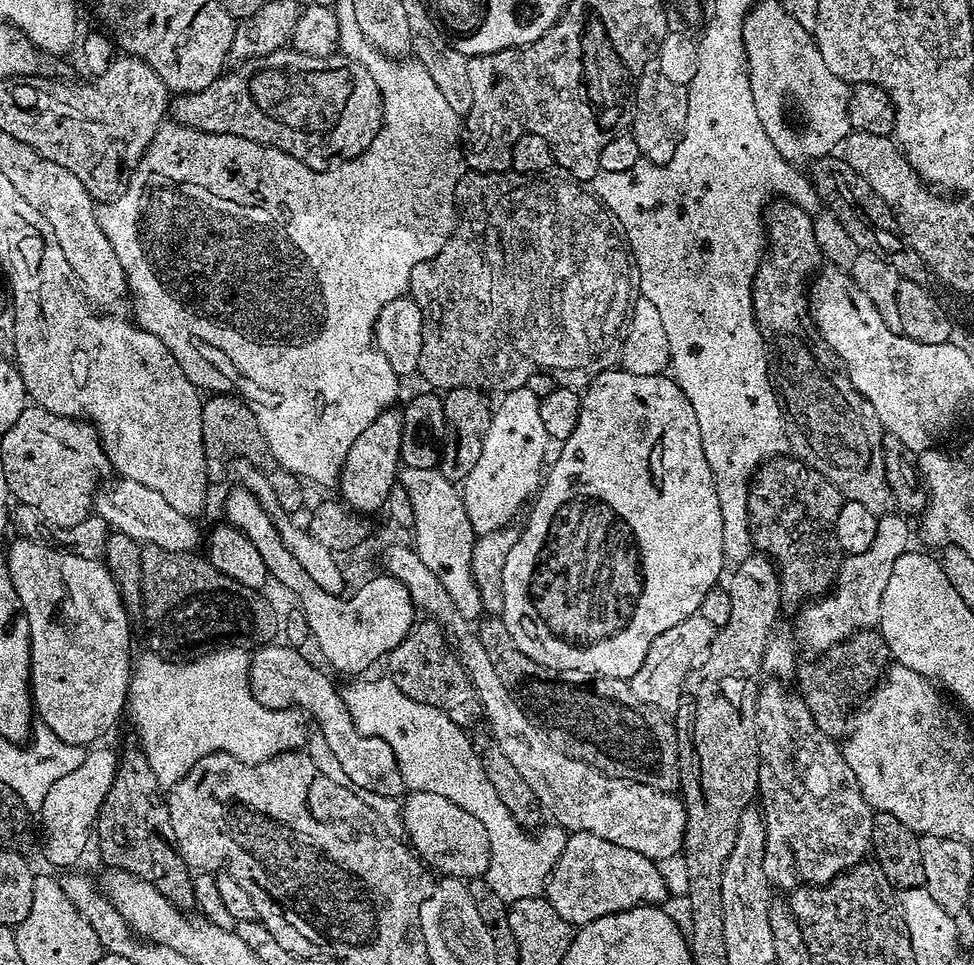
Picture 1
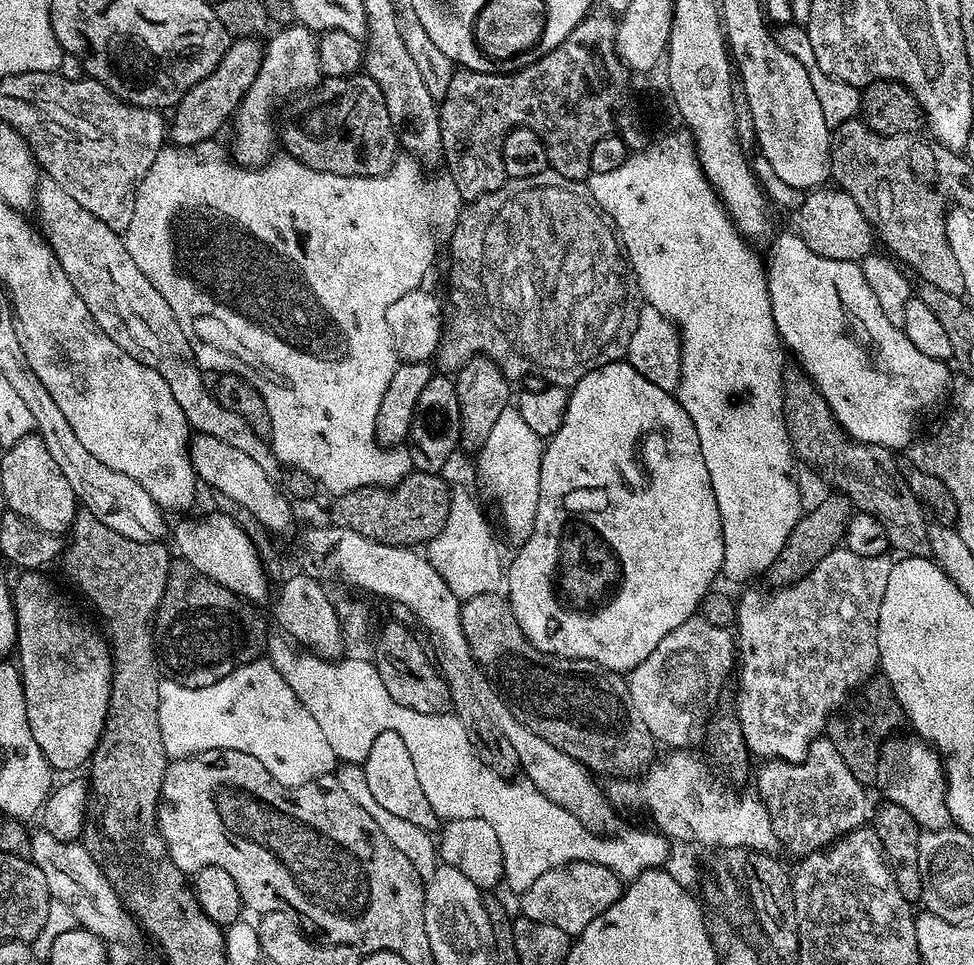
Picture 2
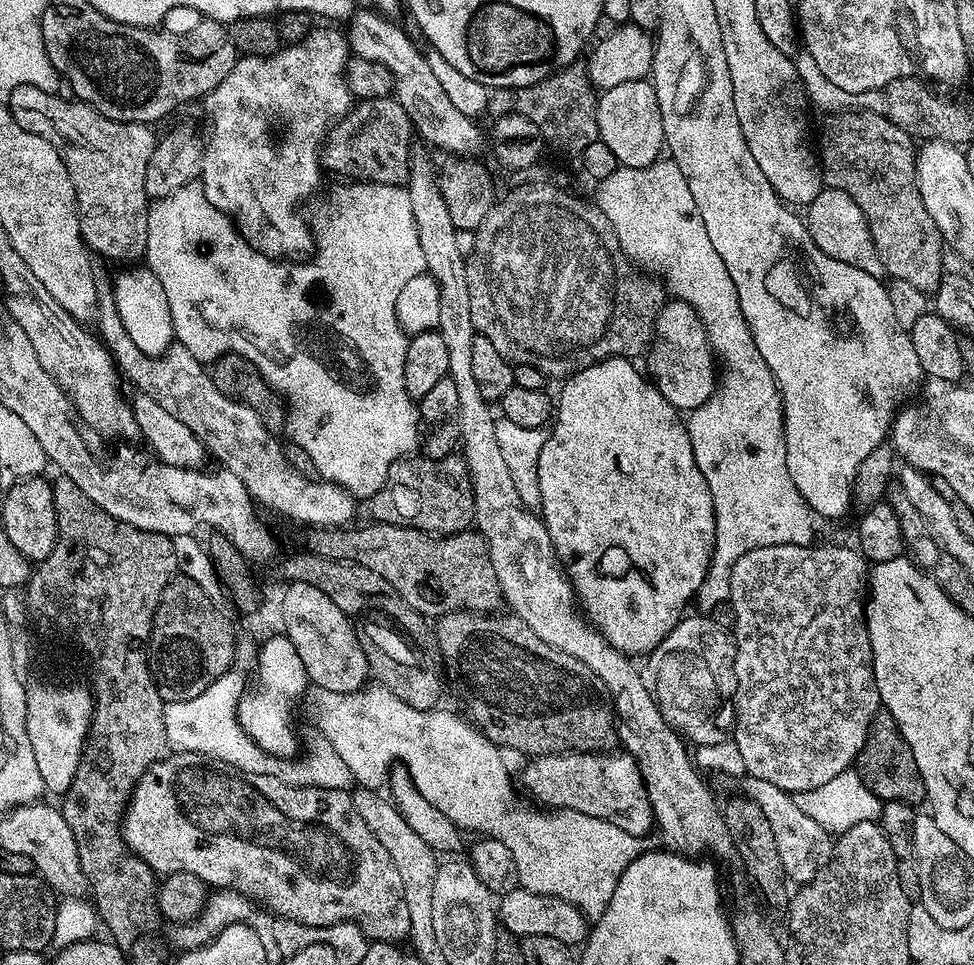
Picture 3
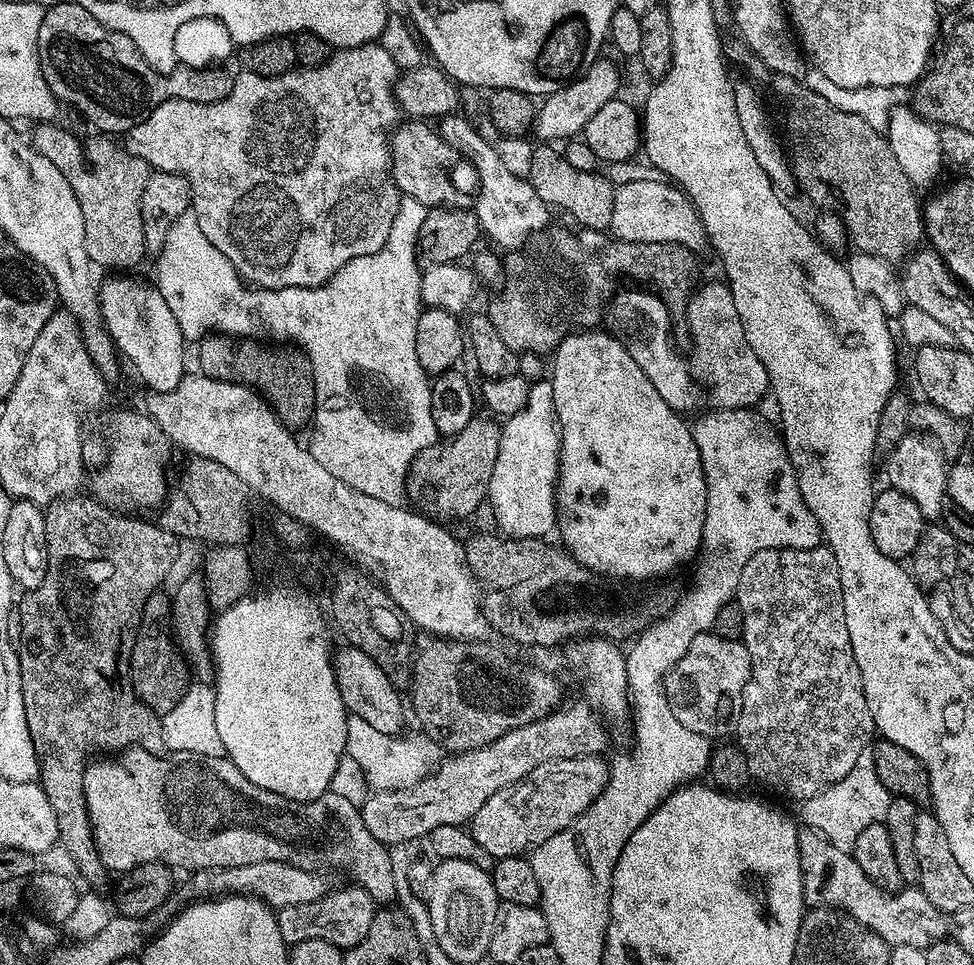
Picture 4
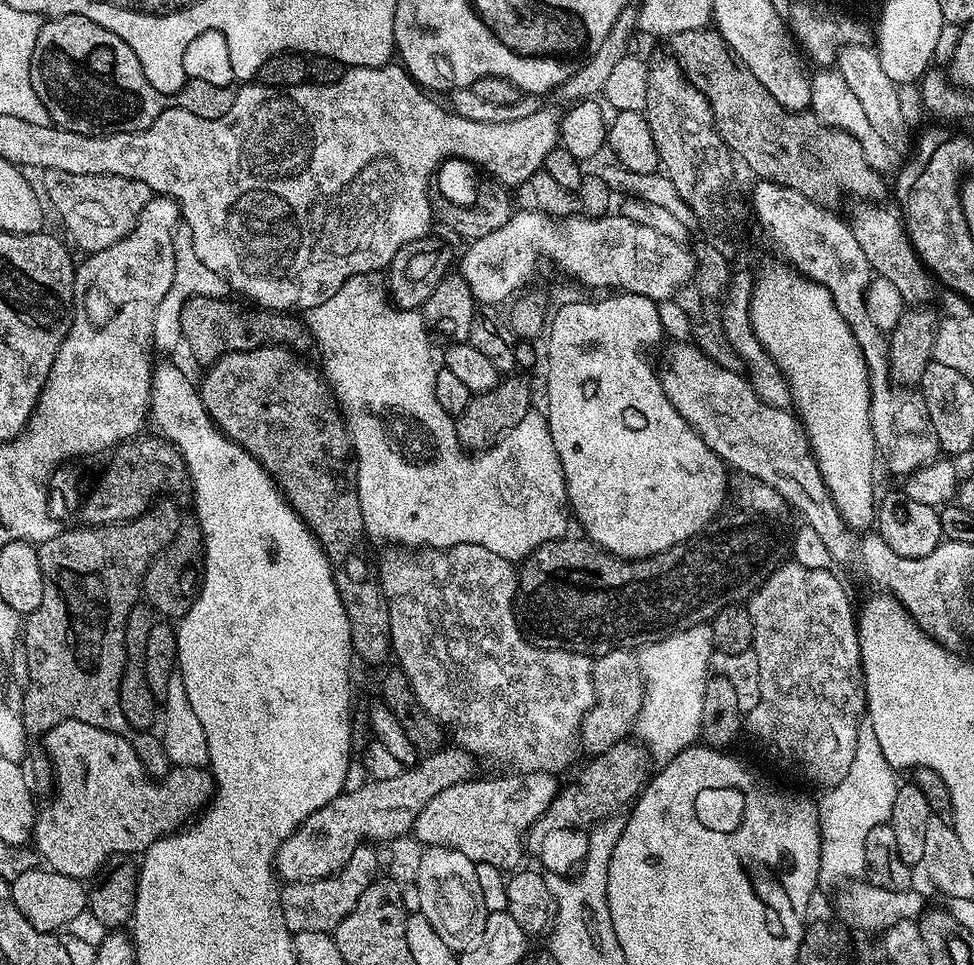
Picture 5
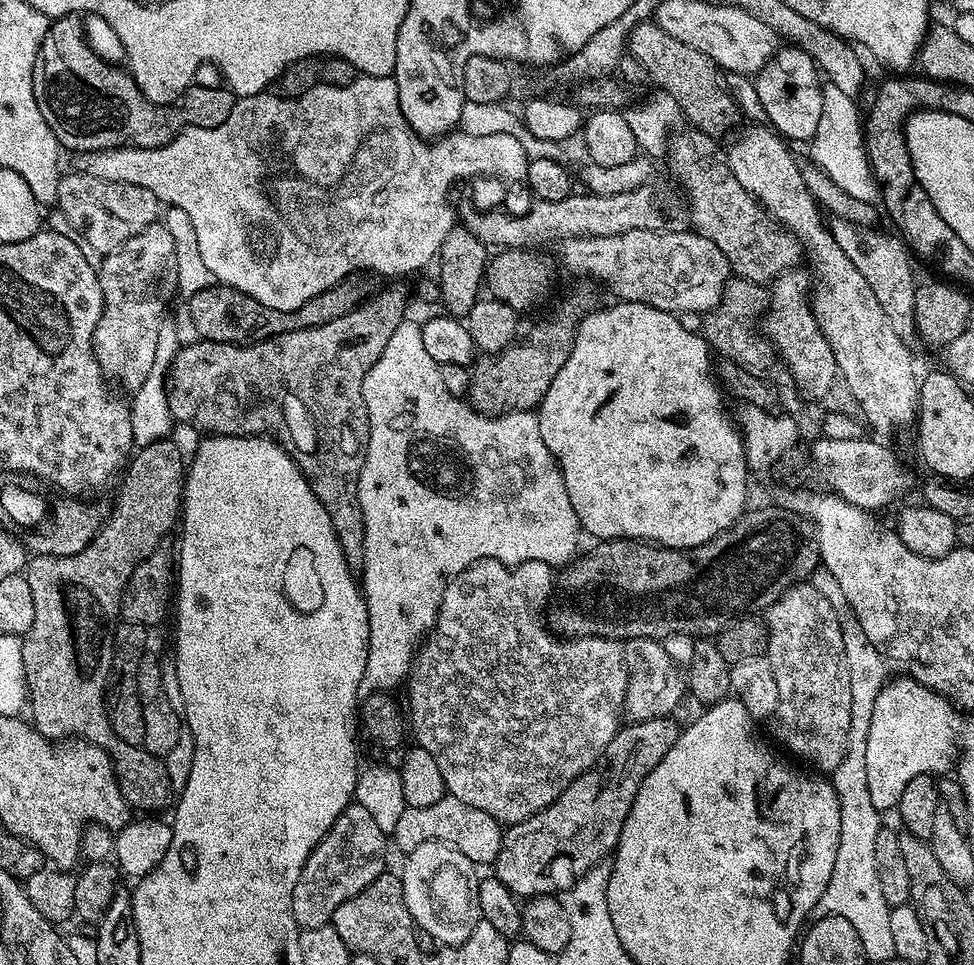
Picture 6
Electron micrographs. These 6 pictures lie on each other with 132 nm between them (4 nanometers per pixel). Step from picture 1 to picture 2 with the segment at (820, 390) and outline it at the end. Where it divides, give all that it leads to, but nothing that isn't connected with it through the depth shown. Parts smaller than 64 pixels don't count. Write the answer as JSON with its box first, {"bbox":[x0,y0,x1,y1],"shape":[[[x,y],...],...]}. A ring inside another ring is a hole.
{"bbox":[784,366,931,557],"shape":[[[788,366],[784,370],[784,421],[793,453],[810,467],[817,468],[836,487],[833,489],[837,493],[848,497],[853,509],[878,518],[878,522],[886,526],[888,542],[893,549],[897,548],[904,556],[931,557],[925,509],[914,498],[893,453],[881,444],[862,444],[849,438],[832,417],[830,406],[815,382],[799,366]]]}

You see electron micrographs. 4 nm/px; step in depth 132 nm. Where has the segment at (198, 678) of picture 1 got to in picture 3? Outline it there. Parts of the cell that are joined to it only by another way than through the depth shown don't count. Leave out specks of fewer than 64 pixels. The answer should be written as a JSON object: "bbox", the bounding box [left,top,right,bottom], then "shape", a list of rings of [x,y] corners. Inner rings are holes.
{"bbox":[168,676,354,792],"shape":[[[225,676],[211,691],[193,700],[192,704],[179,704],[168,708],[169,749],[177,752],[197,752],[209,756],[211,760],[232,760],[231,766],[244,772],[254,774],[268,773],[276,776],[282,782],[295,784],[297,788],[329,788],[348,792],[354,781],[345,760],[341,759],[327,738],[314,734],[308,740],[308,749],[299,758],[281,758],[269,756],[261,750],[254,741],[242,730],[240,720],[236,717],[233,704],[236,702],[236,692],[240,692],[239,676]]]}

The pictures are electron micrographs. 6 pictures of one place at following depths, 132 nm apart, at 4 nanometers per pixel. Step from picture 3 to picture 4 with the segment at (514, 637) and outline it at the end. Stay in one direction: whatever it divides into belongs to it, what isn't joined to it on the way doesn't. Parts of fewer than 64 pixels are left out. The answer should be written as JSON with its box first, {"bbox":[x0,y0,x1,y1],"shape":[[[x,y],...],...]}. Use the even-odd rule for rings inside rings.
{"bbox":[410,634,561,754],"shape":[[[431,634],[417,635],[416,644],[414,646],[414,662],[412,664],[412,672],[410,668],[410,680],[412,676],[412,690],[410,692],[410,708],[414,710],[414,714],[421,726],[421,731],[429,737],[432,737],[441,749],[447,750],[449,753],[455,754],[465,752],[471,748],[478,746],[486,746],[490,742],[494,742],[498,738],[502,738],[502,734],[506,734],[510,730],[518,730],[518,726],[526,726],[530,722],[534,722],[538,718],[547,716],[549,712],[556,711],[561,707],[560,700],[560,684],[548,672],[539,672],[536,668],[527,668],[526,665],[520,664],[508,658],[500,649],[486,643],[486,640],[449,640]]]}

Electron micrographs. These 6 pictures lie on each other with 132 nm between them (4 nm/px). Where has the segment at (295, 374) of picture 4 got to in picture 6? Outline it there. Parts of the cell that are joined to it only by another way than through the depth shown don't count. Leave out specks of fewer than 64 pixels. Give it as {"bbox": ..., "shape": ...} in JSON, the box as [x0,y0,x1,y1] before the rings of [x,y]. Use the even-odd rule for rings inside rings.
{"bbox":[187,270,377,344],"shape":[[[367,270],[352,272],[332,288],[322,290],[322,294],[314,294],[314,298],[298,306],[298,310],[289,312],[274,310],[274,306],[262,306],[262,302],[242,294],[242,290],[234,290],[225,284],[213,282],[206,290],[198,290],[187,297],[188,316],[192,319],[192,328],[199,339],[223,344],[254,344],[257,340],[322,326],[326,322],[334,322],[334,318],[342,318],[350,310],[354,310],[357,304],[363,304],[376,295],[376,280],[377,277]]]}

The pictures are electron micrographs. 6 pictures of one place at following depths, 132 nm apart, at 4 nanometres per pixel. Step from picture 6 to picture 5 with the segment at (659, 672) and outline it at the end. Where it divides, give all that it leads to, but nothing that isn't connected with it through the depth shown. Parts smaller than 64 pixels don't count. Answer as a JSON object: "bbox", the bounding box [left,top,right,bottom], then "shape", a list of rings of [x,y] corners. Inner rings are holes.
{"bbox":[582,648,644,754],"shape":[[[615,648],[595,657],[596,704],[584,719],[582,748],[588,754],[605,752],[635,729],[644,705],[644,679],[640,677],[640,661],[635,651]]]}

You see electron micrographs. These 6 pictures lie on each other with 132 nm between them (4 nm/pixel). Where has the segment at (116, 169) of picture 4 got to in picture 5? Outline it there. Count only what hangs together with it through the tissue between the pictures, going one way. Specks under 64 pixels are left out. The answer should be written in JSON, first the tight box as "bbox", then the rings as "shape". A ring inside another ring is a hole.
{"bbox":[44,171,153,254],"shape":[[[49,171],[48,176],[44,180],[44,188],[48,191],[47,203],[50,205],[52,203],[52,208],[54,211],[60,215],[60,220],[62,223],[68,227],[68,232],[72,235],[71,243],[77,244],[80,248],[85,248],[83,251],[85,253],[91,254],[97,252],[98,250],[106,250],[106,246],[114,246],[114,242],[118,242],[122,238],[126,238],[126,234],[130,234],[130,230],[138,222],[138,214],[142,214],[142,206],[146,206],[146,202],[150,202],[150,198],[153,196],[150,186],[146,186],[146,182],[138,182],[134,178],[118,178],[117,176],[79,176],[78,174],[66,174],[65,172],[53,172]]]}

